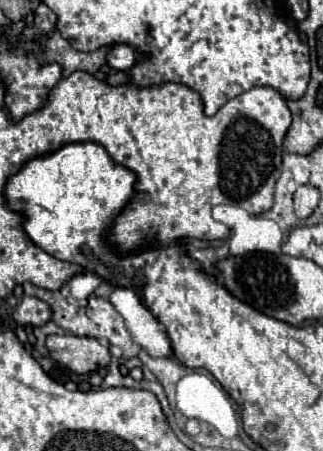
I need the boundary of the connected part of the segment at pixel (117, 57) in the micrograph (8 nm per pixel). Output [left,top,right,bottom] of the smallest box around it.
[107,45,139,71]

